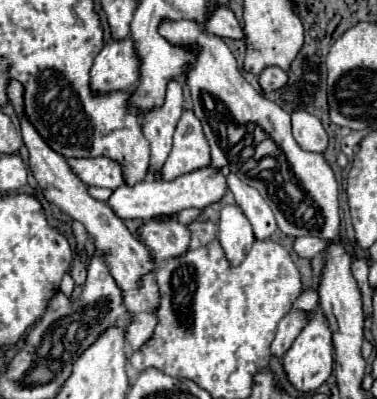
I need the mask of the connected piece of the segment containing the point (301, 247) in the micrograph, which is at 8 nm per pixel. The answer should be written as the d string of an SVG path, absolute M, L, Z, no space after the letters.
M298 237L294 241L294 251L298 253L298 257L306 257L306 259L312 259L324 247L326 247L326 243L322 239L318 239L318 237Z

